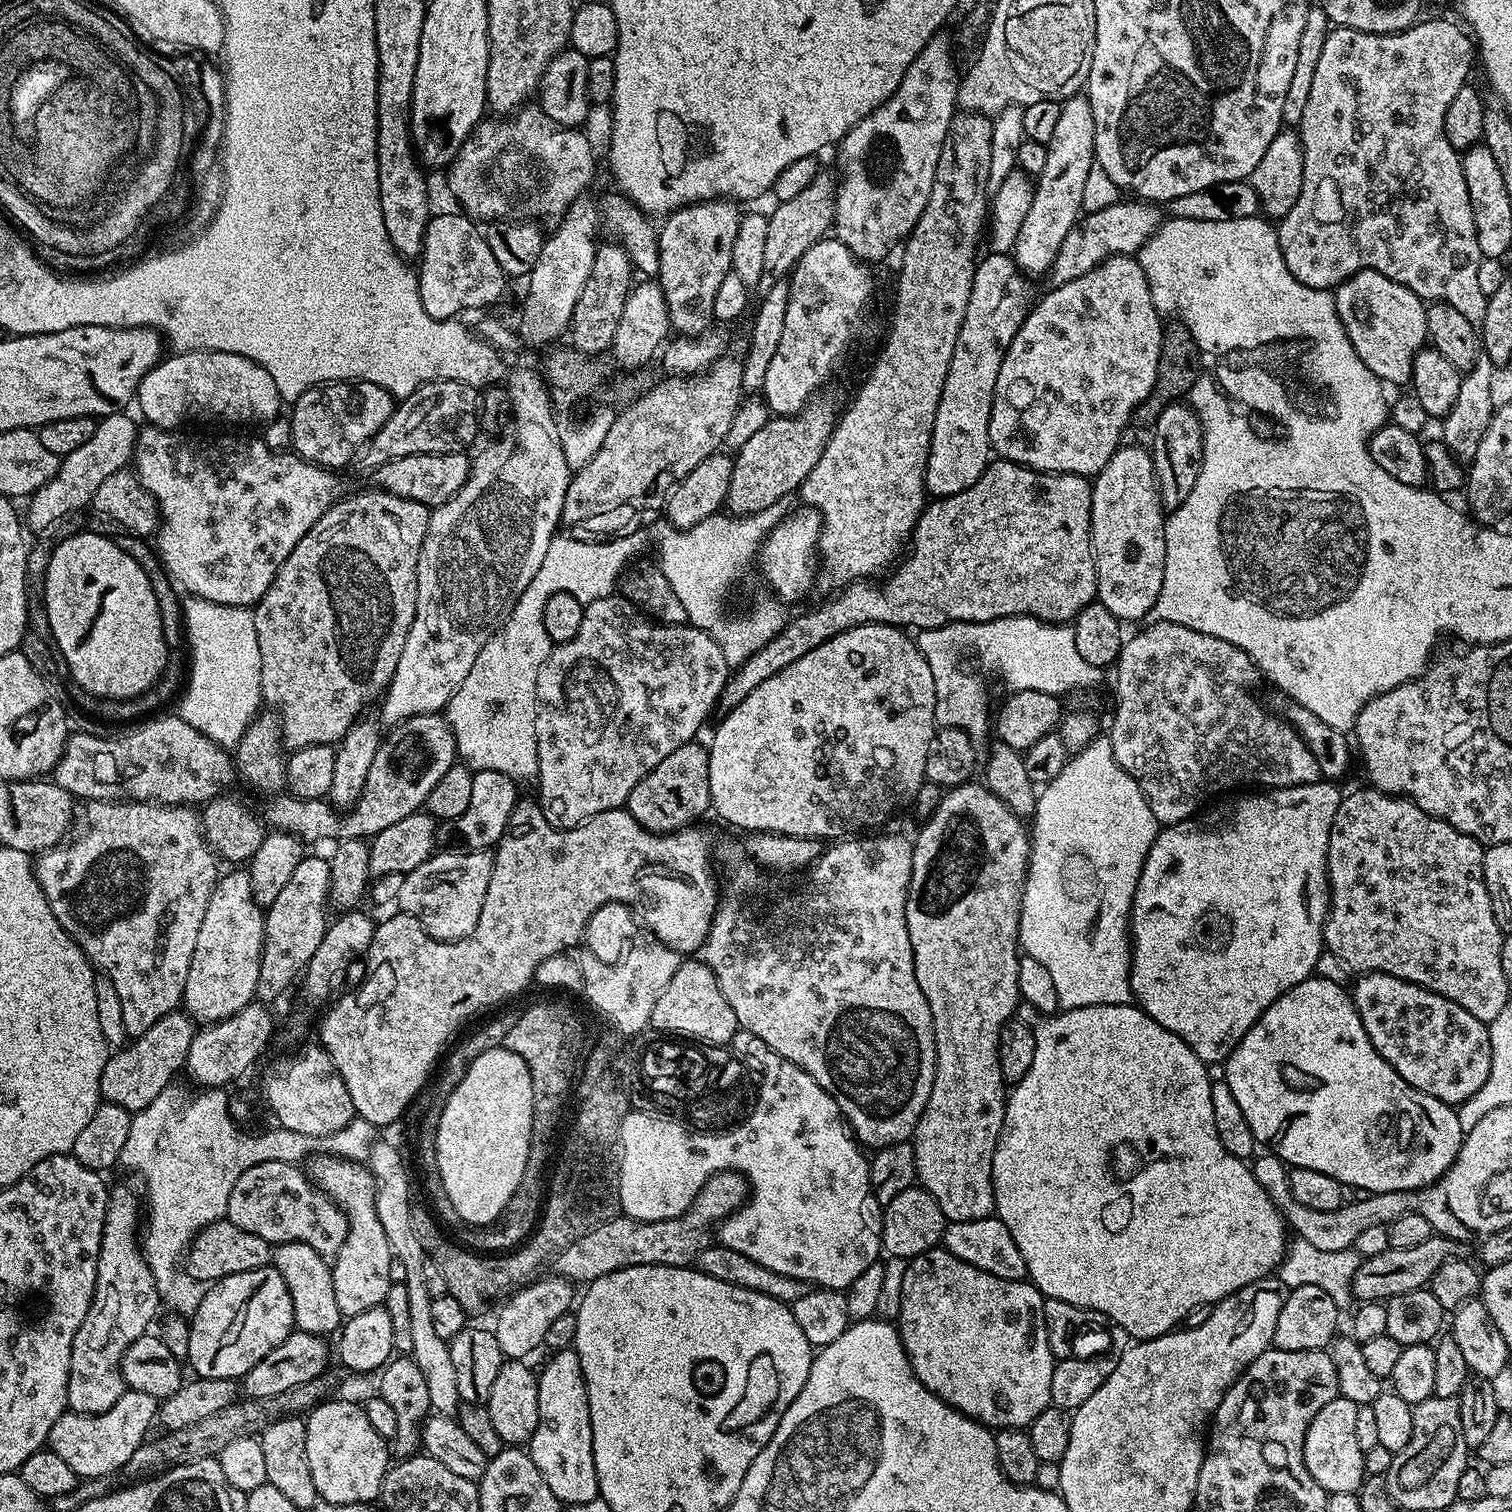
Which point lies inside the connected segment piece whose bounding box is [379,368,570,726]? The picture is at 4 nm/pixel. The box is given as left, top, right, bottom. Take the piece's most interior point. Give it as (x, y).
(484, 545)

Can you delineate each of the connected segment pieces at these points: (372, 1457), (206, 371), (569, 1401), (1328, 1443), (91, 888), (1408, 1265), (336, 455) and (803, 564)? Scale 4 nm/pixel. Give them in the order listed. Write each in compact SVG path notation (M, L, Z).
M339 1398L325 1399L306 1416L306 1458L310 1462L310 1474L314 1478L317 1497L325 1504L364 1503L375 1501L381 1495L384 1476L390 1467L389 1441L383 1440L370 1426L360 1404L351 1404Z
M176 352L165 355L159 364L144 375L134 400L140 412L154 428L183 429L187 420L225 420L228 424L257 424L263 426L281 415L282 401L274 378L258 362L242 358L242 354L225 352Z
M572 1348L551 1353L547 1358L548 1365L538 1372L538 1426L526 1451L562 1505L590 1502L599 1497L600 1487L594 1470L590 1406L582 1362Z
M1335 1396L1330 1402L1326 1402L1326 1406L1322 1406L1322 1410L1318 1410L1318 1414L1314 1414L1306 1430L1304 1443L1306 1470L1310 1470L1310 1478L1314 1478L1314 1482L1318 1482L1318 1486L1322 1486L1329 1494L1359 1493L1360 1486L1366 1479L1365 1453L1362 1446L1358 1446L1358 1429L1356 1429L1359 1409L1360 1405L1350 1402L1350 1398Z
M94 800L87 805L84 812L84 833L73 835L63 846L48 849L35 861L36 880L46 894L46 902L50 902L50 910L54 910L54 918L70 934L70 938L84 951L93 968L114 982L114 990L118 990L118 999L122 1001L122 1022L126 1022L129 1037L141 1036L150 1026L161 1020L166 1014L177 1011L184 999L186 974L190 974L190 958L194 958L194 945L198 942L198 929L202 926L202 918L206 918L206 906L210 906L210 894L214 894L218 871L218 857L208 845L206 829L202 816L195 807L183 804L154 804L143 800Z
M1433 1234L1421 1242L1419 1246L1390 1248L1382 1250L1382 1254L1374 1254L1361 1259L1360 1266L1354 1274L1352 1295L1357 1301L1378 1300L1387 1302L1391 1296L1406 1294L1410 1290L1431 1285L1438 1266L1448 1260L1467 1257L1469 1245L1459 1240L1448 1240L1444 1236Z
M338 380L335 384L317 384L291 405L291 451L320 468L349 467L368 440L386 426L393 407L394 397L382 386L374 386L374 382Z
M806 506L801 509L801 512L793 511L772 527L758 553L758 565L772 587L771 595L781 602L802 599L812 580L814 582L820 542L820 513Z

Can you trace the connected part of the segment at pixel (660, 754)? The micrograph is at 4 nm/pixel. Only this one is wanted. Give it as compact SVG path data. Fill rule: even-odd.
M613 594L606 598L598 598L597 600L591 600L589 604L584 605L584 613L582 614L582 626L578 630L578 634L574 634L574 638L570 638L570 642L562 642L561 644L553 647L552 653L546 658L546 662L538 670L538 682L536 683L536 717L534 718L534 734L536 735L536 741L538 742L538 781L540 780L540 796L538 795L538 803L542 811L544 811L544 817L546 822L550 822L554 827L567 830L569 828L576 828L579 824L583 824L585 820L591 818L591 816L597 816L602 814L606 810L614 810L615 808L624 808L627 805L630 798L630 790L634 790L634 786L638 786L638 782L642 782L642 778L646 778L646 774L650 774L650 770L654 770L654 766L658 766L658 762L662 762L662 758L667 758L669 754L674 754L674 750L678 750L678 746L683 744L693 743L697 739L696 736L700 732L700 727L708 720L708 715L712 710L716 710L720 694L730 675L730 665L726 662L726 654L720 648L720 643L717 642L709 632L703 632L701 628L693 628L688 624L662 624L659 622L653 622L645 613L641 612L635 604L624 599L623 595Z

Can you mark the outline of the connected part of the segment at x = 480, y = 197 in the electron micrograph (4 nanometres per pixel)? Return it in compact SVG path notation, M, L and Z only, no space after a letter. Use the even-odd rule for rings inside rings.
M524 106L507 118L492 119L496 120L485 118L477 124L446 169L453 198L469 217L484 222L559 221L568 207L587 193L584 191L596 176L596 156L587 134L580 128L562 127L538 106Z

